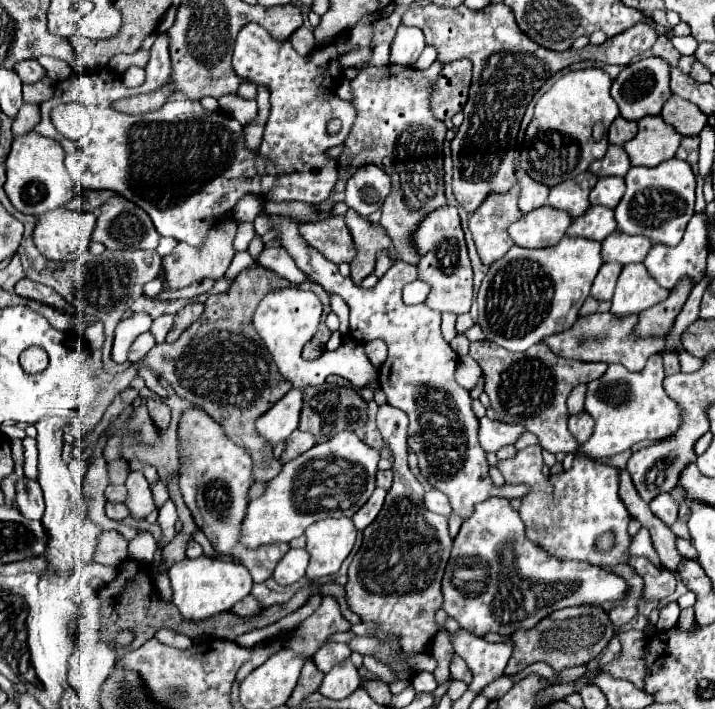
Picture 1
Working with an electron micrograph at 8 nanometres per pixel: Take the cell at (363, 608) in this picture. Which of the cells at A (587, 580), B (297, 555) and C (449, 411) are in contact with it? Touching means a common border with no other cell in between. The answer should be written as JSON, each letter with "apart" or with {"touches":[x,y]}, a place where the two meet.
{"A":{"touches":[443,574]},"B":"apart","C":{"touches":[407,418]}}

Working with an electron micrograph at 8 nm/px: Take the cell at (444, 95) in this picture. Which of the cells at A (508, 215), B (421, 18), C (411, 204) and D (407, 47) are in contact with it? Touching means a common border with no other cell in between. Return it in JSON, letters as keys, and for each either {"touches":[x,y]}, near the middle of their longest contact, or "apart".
{"A":"apart","B":{"touches":[470,78]},"C":{"touches":[431,97]},"D":"apart"}

